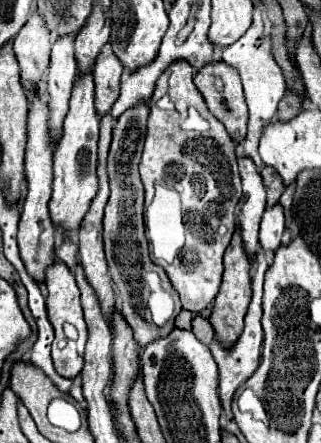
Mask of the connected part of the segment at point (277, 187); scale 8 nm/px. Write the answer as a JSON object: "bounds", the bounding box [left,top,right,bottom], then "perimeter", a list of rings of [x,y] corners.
{"bounds":[261,167,285,207],"perimeter":[[[263,167],[261,177],[263,177],[263,185],[267,189],[267,207],[273,207],[279,203],[279,197],[283,193],[285,185],[281,181],[281,175],[273,167]]]}

